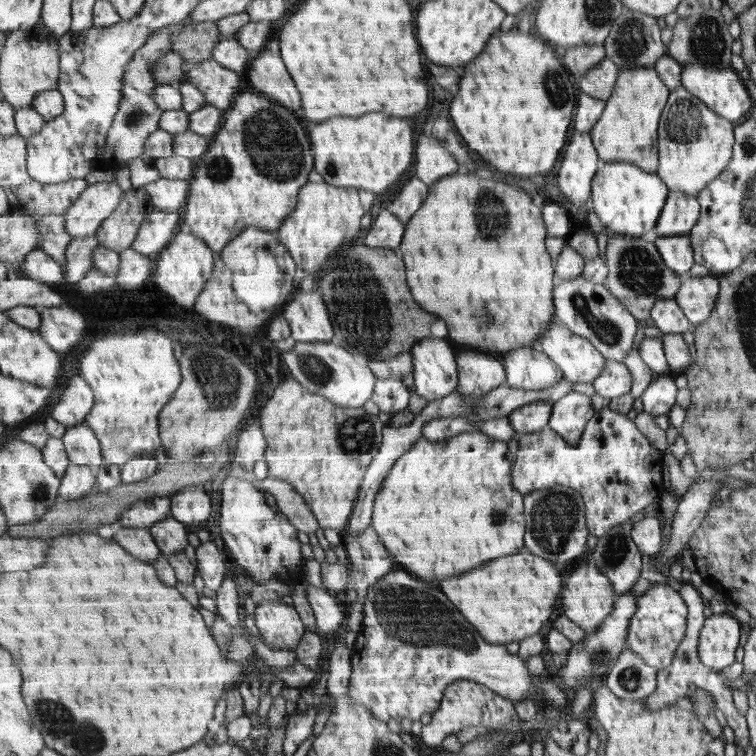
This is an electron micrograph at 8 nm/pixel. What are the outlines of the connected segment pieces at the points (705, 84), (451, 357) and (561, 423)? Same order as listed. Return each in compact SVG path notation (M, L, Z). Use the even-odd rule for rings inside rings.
M701 64L683 66L681 84L697 98L703 99L711 110L731 120L745 120L754 107L747 86L733 69L711 70Z
M427 337L415 343L410 352L413 359L413 389L428 402L453 394L459 386L459 369L455 348L442 338Z
M573 391L555 403L549 426L565 440L576 444L595 413L590 396Z

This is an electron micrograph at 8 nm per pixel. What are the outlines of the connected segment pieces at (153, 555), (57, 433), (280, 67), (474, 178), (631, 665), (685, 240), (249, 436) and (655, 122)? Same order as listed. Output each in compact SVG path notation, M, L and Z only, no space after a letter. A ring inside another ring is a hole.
M122 527L114 536L113 540L119 542L131 554L135 554L135 558L154 562L163 556L150 529Z
M51 415L47 417L46 426L51 437L63 440L73 465L87 465L98 469L106 463L100 440L87 422L66 428L65 424L61 424Z
M268 49L261 52L258 58L252 60L248 72L245 78L251 76L253 86L257 86L261 94L269 94L281 106L301 110L301 94L279 52L270 52Z
M470 172L465 174L459 173L455 174L455 176L441 178L441 182L438 181L431 185L427 200L425 200L419 212L415 212L415 216L406 223L406 233L398 251L404 258L406 266L405 274L414 299L423 310L445 320L450 332L449 340L469 349L504 356L507 354L507 351L517 350L525 346L538 346L537 340L539 340L539 336L545 334L545 330L551 326L551 320L557 317L554 292L558 281L554 260L550 251L547 250L546 238L549 234L542 209L533 204L533 198L527 192L521 192L521 190L509 186L509 182L505 184L504 182L499 182L499 180L485 180L481 176L483 174Z
M626 647L603 682L623 700L644 700L658 685L658 670Z
M690 235L658 236L654 242L665 264L675 270L679 277L686 277L689 270L695 266L695 251Z
M251 426L239 438L239 448L237 448L235 462L239 462L245 470L252 471L259 460L265 460L267 447L268 442L262 427Z
M656 69L623 70L611 98L607 101L603 116L590 133L601 161L629 162L642 167L643 170L657 173L660 163L660 122L669 98L669 87L659 77Z

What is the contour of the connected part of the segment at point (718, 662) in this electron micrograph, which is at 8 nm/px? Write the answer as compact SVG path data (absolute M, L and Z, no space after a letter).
M711 615L701 630L698 646L701 662L721 672L735 662L735 652L741 646L741 633L745 630L732 616Z

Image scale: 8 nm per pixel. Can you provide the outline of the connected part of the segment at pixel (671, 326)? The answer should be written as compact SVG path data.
M677 299L657 301L651 316L654 326L662 333L687 332L692 325Z

